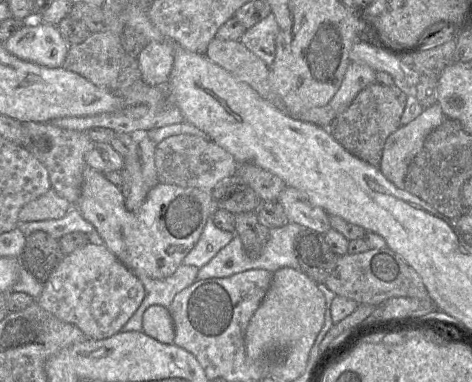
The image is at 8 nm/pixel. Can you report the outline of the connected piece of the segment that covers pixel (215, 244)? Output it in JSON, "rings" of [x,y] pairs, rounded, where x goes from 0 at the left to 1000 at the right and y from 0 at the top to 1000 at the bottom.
{"rings":[[[451,563],[432,592],[428,613],[411,649],[394,668],[388,691],[415,696],[422,704],[436,694],[472,647],[496,620],[494,607],[468,602],[458,594]]]}

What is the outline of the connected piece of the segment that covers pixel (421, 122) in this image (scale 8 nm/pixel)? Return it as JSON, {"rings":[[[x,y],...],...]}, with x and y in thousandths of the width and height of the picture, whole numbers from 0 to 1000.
{"rings":[[[922,270],[818,364],[803,442],[839,490],[856,495],[867,429],[892,395],[903,359],[943,312],[932,272]]]}

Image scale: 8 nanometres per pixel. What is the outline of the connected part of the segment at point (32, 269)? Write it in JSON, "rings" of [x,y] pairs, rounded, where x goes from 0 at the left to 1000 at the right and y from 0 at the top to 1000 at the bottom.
{"rings":[[[76,605],[55,618],[40,681],[49,702],[93,741],[133,670],[123,628],[97,607]]]}

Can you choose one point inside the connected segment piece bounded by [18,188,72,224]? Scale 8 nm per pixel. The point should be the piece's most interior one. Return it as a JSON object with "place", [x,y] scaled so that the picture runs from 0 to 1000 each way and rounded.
{"place":[108,537]}

